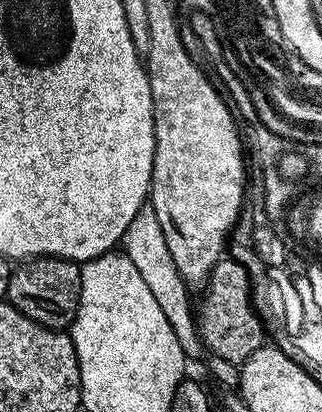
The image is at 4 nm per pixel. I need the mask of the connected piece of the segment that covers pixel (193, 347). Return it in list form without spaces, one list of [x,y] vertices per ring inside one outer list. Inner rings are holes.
[[[148,203],[134,216],[133,222],[129,223],[121,242],[122,250],[127,257],[136,264],[141,277],[149,286],[149,291],[156,296],[161,311],[165,314],[174,335],[177,336],[181,345],[182,353],[189,361],[195,361],[201,355],[204,356],[205,346],[202,338],[198,335],[197,323],[193,314],[193,307],[189,305],[189,287],[184,284],[177,271],[173,255],[169,254],[169,247],[166,246],[165,235],[162,234],[161,223],[157,220],[156,212]]]

